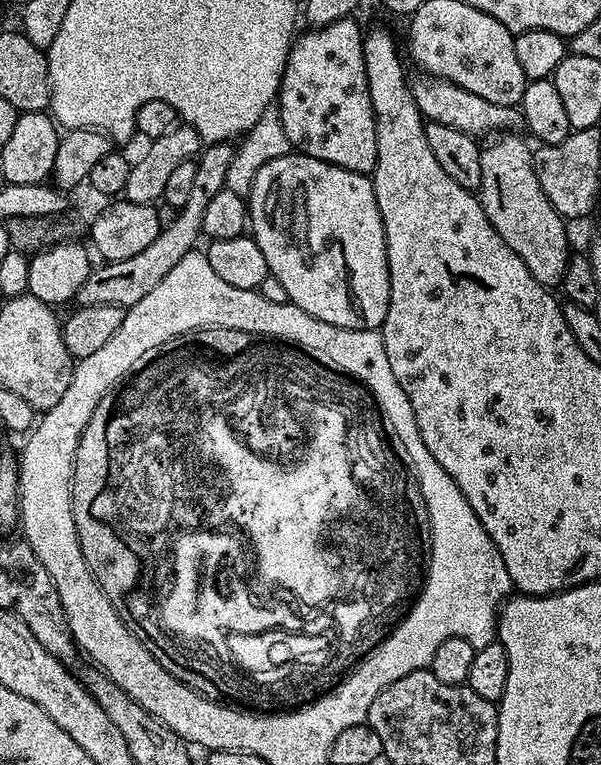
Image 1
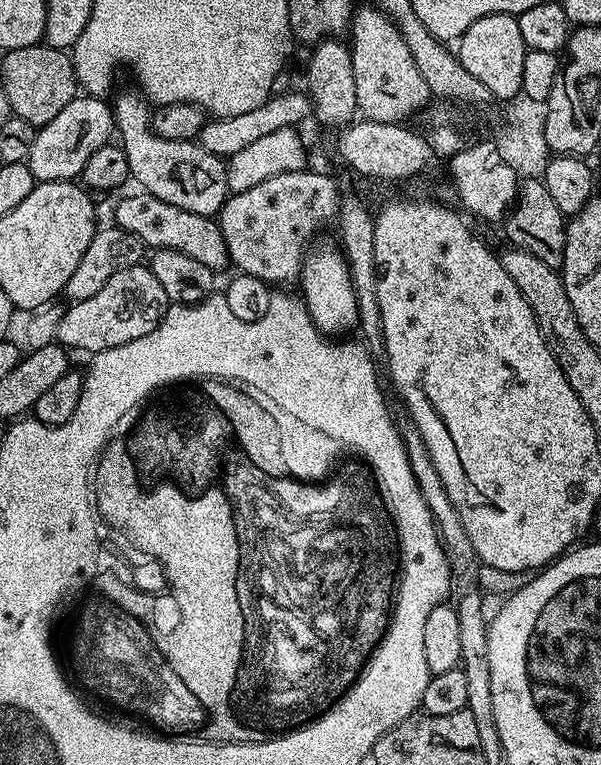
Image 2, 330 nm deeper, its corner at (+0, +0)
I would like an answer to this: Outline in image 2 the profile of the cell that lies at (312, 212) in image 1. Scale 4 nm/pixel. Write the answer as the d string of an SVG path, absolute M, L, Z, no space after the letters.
M335 243L318 244L305 255L298 288L304 291L302 299L308 307L308 317L314 322L316 329L329 338L340 338L343 337L340 336L343 332L348 332L351 328L353 331L357 327L358 302L343 251Z

